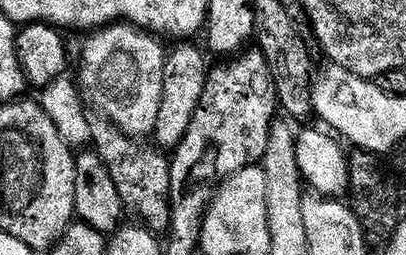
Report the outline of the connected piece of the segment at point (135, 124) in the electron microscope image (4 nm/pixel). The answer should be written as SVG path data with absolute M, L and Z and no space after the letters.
M123 20L109 22L107 26L93 29L85 38L88 39L80 50L80 78L78 77L78 85L83 97L91 105L93 102L96 105L93 107L100 114L130 137L140 140L151 135L154 120L158 120L158 100L162 100L162 68L166 50L165 47L160 47L161 39Z

